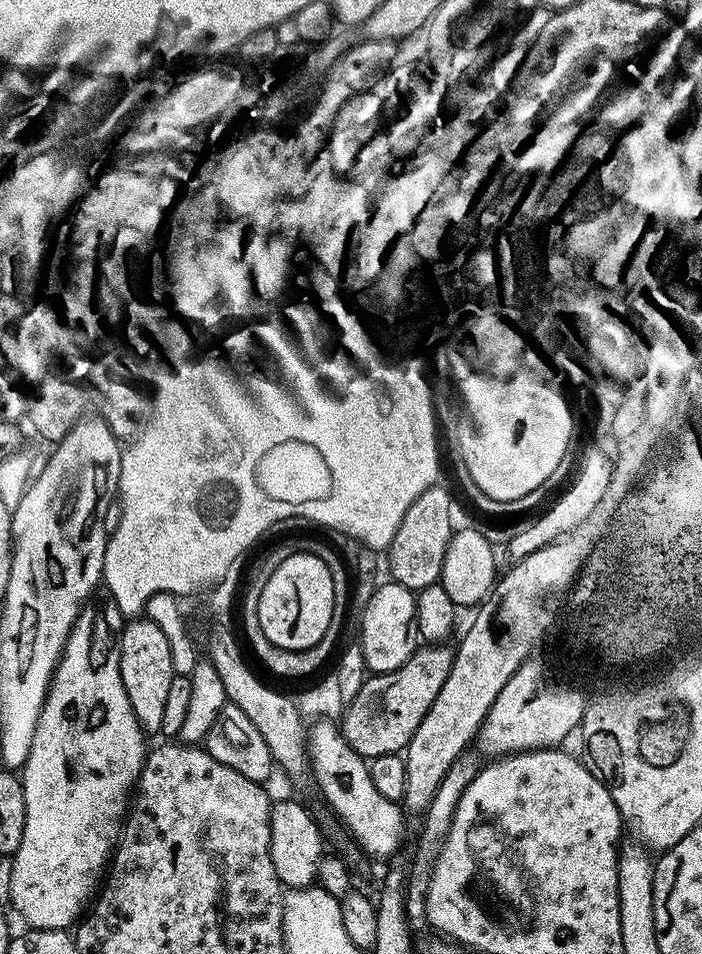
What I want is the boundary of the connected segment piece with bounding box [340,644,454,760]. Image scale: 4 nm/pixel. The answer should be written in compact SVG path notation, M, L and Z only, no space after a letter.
M442 644L419 647L404 665L384 674L369 675L340 721L344 740L360 756L373 760L380 756L397 755L407 749L414 730L429 712L442 683L452 669L453 651Z

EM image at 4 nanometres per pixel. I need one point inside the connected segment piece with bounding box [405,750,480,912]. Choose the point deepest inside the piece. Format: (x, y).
(438, 815)

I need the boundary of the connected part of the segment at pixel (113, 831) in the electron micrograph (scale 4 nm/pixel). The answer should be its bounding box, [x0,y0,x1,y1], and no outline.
[10,606,146,930]

